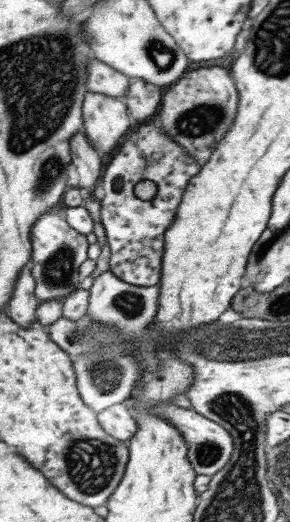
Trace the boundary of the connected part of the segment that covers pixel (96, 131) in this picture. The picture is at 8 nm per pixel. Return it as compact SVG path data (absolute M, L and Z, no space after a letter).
M87 91L81 105L82 131L90 145L103 153L103 158L111 155L130 130L122 98L109 97L101 93Z

